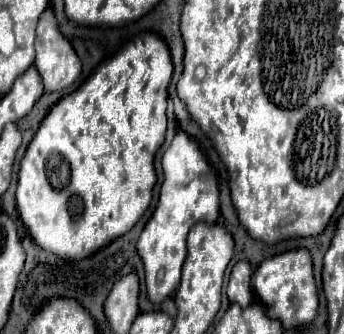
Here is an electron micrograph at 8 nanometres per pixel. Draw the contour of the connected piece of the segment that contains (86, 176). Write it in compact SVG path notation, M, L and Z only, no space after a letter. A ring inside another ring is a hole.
M144 32L122 52L100 63L80 88L64 96L42 120L20 162L16 208L32 240L46 252L66 260L82 260L126 234L148 210L158 178L154 156L166 134L170 78L172 60L166 42L152 32Z

